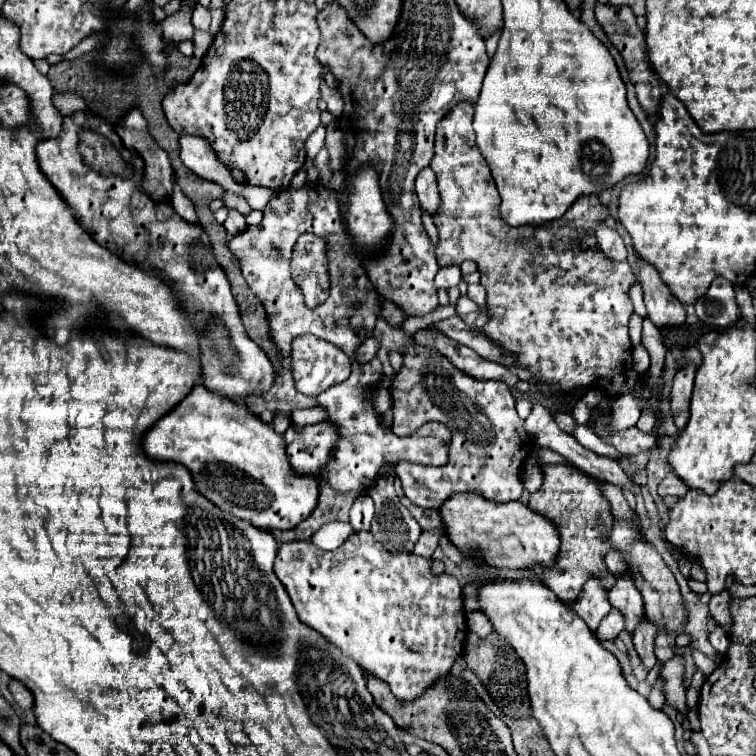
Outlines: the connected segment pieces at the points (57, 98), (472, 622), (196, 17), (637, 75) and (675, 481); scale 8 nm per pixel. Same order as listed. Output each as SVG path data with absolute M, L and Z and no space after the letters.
M68 91L68 93L54 93L54 107L62 115L72 115L76 111L86 111L88 103L82 95L76 95L74 91Z
M480 611L466 613L466 623L468 623L468 629L476 633L480 639L486 639L492 633L492 625L488 625L488 619Z
M198 5L196 9L194 9L194 15L192 15L192 23L194 23L194 29L200 29L200 31L208 31L208 27L210 27L210 11L206 9L206 7L202 7L202 5Z
M598 3L594 11L596 11L596 19L604 27L608 39L622 53L622 57L626 61L626 67L628 67L628 73L630 73L630 81L636 87L636 95L638 95L638 101L640 101L642 109L648 115L656 115L658 113L658 107L660 107L660 101L662 101L662 85L660 85L660 79L658 79L654 67L648 61L646 35L644 35L642 29L638 29L636 15L628 7L614 7L610 3Z
M668 473L668 475L664 477L664 481L660 483L660 487L658 487L658 493L660 493L662 497L664 497L664 495L684 497L688 491L690 491L688 485L686 485L682 479L678 479L676 473Z

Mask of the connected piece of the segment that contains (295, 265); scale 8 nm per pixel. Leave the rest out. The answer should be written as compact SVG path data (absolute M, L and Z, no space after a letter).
M300 235L292 251L292 281L304 297L308 309L316 309L328 297L328 271L324 257L324 239L316 235Z

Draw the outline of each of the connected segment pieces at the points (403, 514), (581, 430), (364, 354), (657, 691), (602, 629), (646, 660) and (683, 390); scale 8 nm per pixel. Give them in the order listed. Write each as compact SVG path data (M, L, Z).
M384 473L384 477L376 481L376 489L372 489L370 493L376 503L376 515L372 519L370 533L392 553L412 551L422 529L408 513L408 509L400 503L398 495L394 493L392 481L394 473Z
M574 425L572 437L574 437L580 445L584 445L586 449L590 449L590 451L594 451L594 453L598 453L598 455L606 455L606 457L612 457L612 459L620 459L620 455L618 455L612 447L604 445L602 441L598 441L598 439L594 437L594 433L590 431L588 425Z
M368 337L368 339L356 349L356 359L358 359L358 363L364 365L364 363L372 361L372 359L376 357L376 351L378 351L376 339L374 339L374 337Z
M658 677L653 689L650 692L650 695L648 696L648 701L654 707L655 709L662 709L664 702L665 702L665 696L663 693L663 686L664 681L661 679L661 677Z
M612 609L608 613L608 617L604 617L604 621L600 623L600 627L596 629L596 635L600 639L610 639L610 637L616 637L622 629L624 629L624 621L626 617L622 615L620 609Z
M644 615L640 625L634 631L634 647L642 659L642 663L652 669L656 665L656 657L654 657L654 639L658 635L658 627Z
M690 363L682 367L674 377L674 385L670 393L670 411L672 411L674 425L678 427L678 431L686 427L688 417L690 417L690 397L692 397L692 387L694 387L694 375L696 375L696 365Z

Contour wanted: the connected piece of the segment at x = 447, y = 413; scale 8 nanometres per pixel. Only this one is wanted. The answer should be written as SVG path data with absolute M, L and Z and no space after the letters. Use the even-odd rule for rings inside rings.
M408 345L404 347L404 363L398 375L392 381L392 411L394 411L394 423L392 431L400 435L400 429L408 429L408 423L426 423L428 421L438 421L446 425L452 433L452 443L450 443L450 455L448 463L444 467L426 467L426 465L416 465L408 461L400 461L396 465L396 475L402 481L406 497L424 509L440 509L444 501L448 501L454 493L480 493L482 497L496 501L496 503L508 503L508 501L518 501L524 489L522 483L522 467L526 457L530 455L534 441L524 429L524 421L518 417L514 409L514 397L502 381L478 381L468 377L466 373L460 373L446 357L442 357L436 351L424 349L422 345Z

